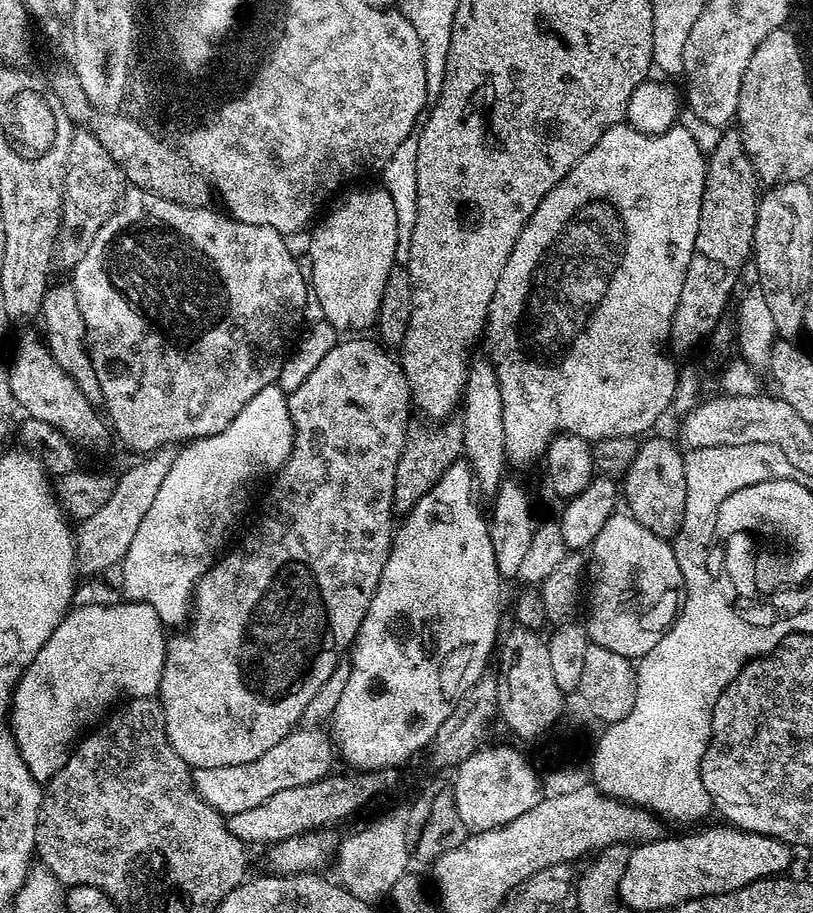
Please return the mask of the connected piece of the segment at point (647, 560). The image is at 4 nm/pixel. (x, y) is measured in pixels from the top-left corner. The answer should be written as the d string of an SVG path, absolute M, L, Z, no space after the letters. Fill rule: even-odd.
M613 514L606 522L606 526L602 526L602 530L598 530L598 538L594 538L590 555L592 561L588 564L588 580L586 576L586 592L588 588L588 620L586 619L586 627L589 641L598 646L606 646L606 650L614 650L614 654L622 654L629 658L641 658L648 651L653 650L654 646L664 635L667 634L668 628L676 620L676 615L681 608L681 588L682 581L679 574L678 561L672 553L672 544L669 541L663 540L658 534L654 534L650 530L646 530L646 526L642 526L642 522L638 522L630 514Z

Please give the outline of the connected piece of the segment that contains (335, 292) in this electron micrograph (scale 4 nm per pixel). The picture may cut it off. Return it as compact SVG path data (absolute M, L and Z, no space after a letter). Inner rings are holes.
M360 188L357 192L347 192L339 197L341 200L328 213L325 211L319 217L320 225L312 232L312 241L308 244L308 252L312 255L310 292L321 302L323 319L333 324L337 333L360 334L363 328L371 329L377 323L387 276L397 263L396 218L394 206L384 190L375 192L372 188Z

